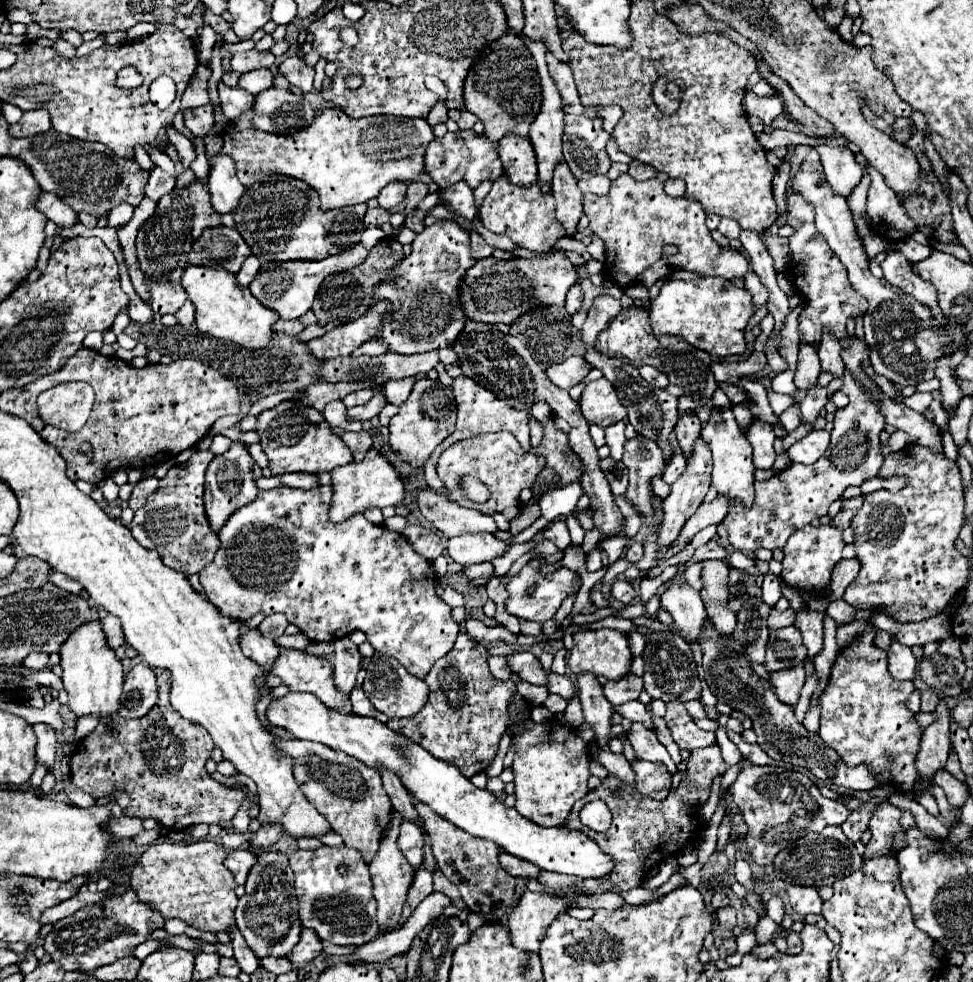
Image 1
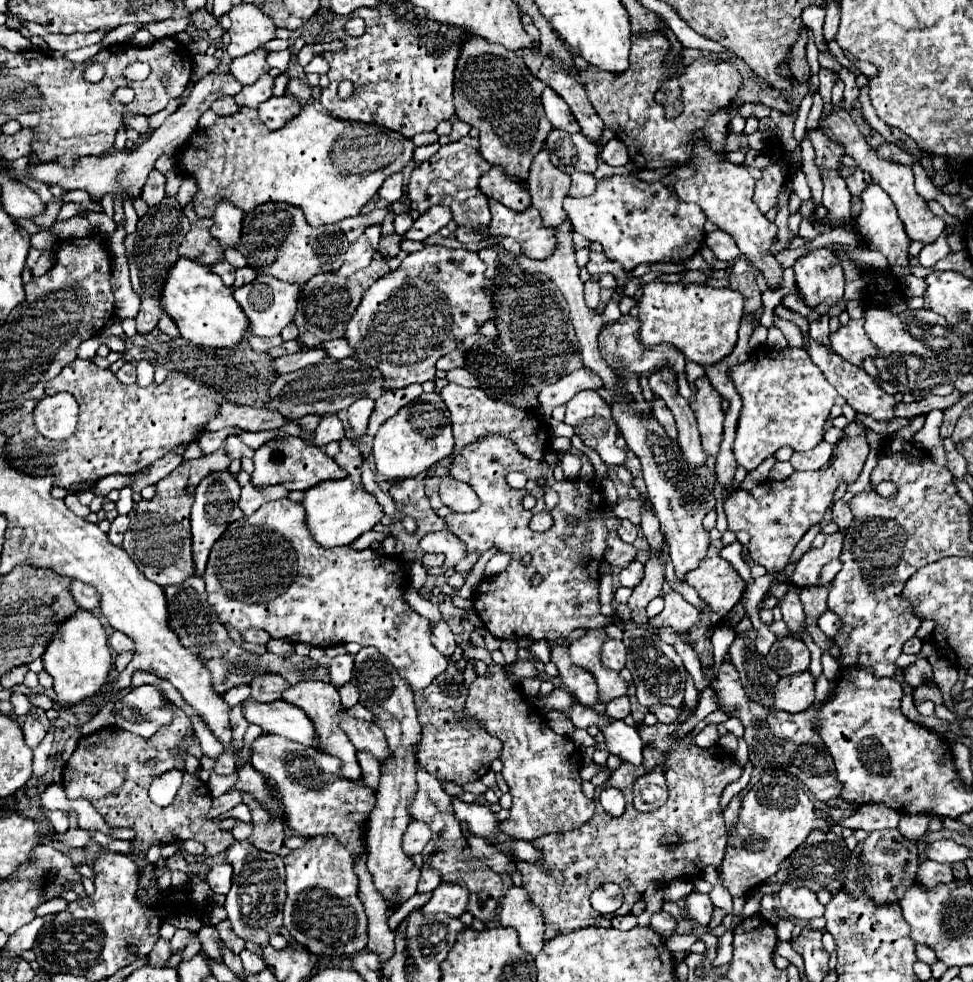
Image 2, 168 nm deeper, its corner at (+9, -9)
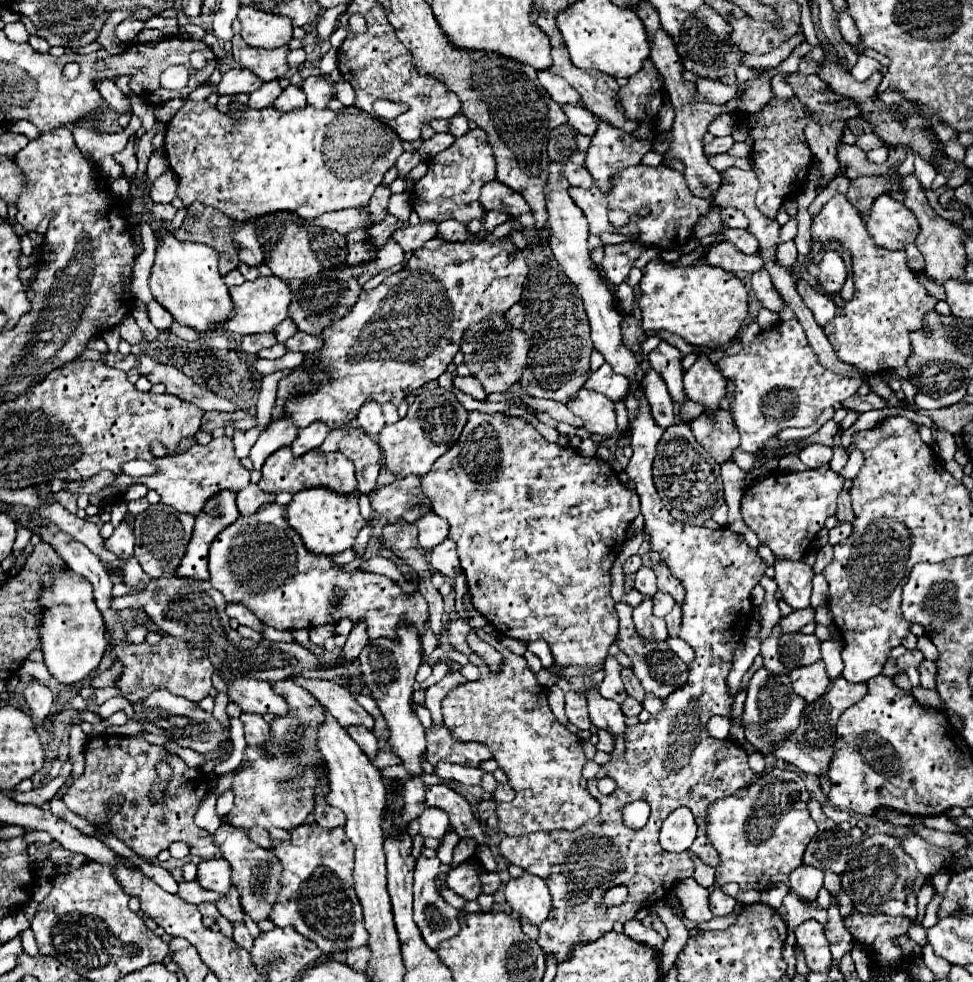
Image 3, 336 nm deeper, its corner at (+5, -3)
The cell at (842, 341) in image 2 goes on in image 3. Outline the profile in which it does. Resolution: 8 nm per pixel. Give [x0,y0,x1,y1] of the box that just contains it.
[812,194,936,378]

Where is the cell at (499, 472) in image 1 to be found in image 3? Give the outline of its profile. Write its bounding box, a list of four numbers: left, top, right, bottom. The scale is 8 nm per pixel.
[422,412,640,668]

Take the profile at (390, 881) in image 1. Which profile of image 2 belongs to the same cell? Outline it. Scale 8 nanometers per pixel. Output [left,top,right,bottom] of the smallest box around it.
[352,648,422,902]

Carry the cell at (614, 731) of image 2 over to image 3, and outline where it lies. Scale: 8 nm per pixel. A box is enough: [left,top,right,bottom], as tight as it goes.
[586,688,626,736]

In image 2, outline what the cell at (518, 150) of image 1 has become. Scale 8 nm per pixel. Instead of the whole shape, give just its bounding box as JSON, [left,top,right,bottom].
[480,166,530,212]

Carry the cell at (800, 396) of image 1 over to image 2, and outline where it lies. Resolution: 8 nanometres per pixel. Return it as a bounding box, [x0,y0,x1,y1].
[730,348,846,472]

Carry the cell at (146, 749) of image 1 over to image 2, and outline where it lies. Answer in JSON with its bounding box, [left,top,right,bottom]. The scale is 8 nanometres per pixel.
[62,706,232,856]

